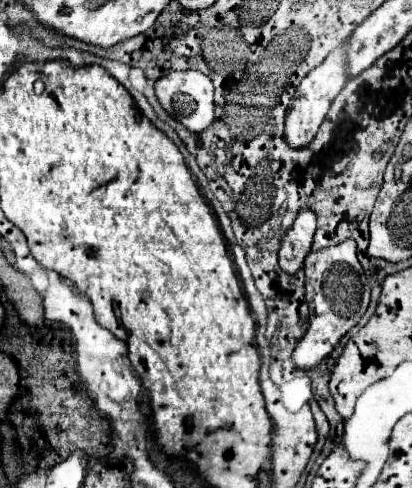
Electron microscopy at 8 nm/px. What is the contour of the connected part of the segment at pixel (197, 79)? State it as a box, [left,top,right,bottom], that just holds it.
[155,71,213,133]

